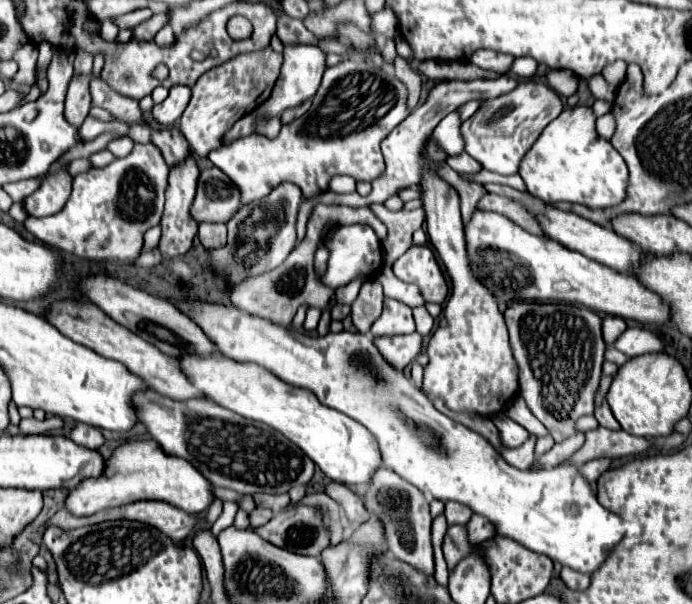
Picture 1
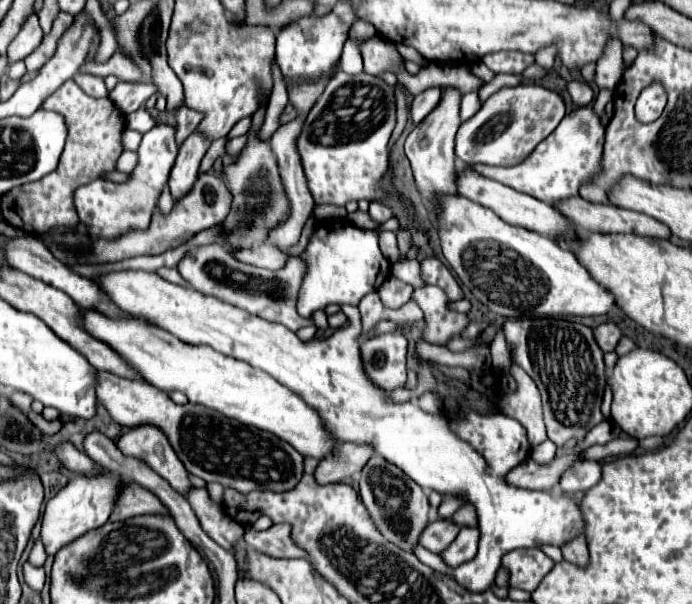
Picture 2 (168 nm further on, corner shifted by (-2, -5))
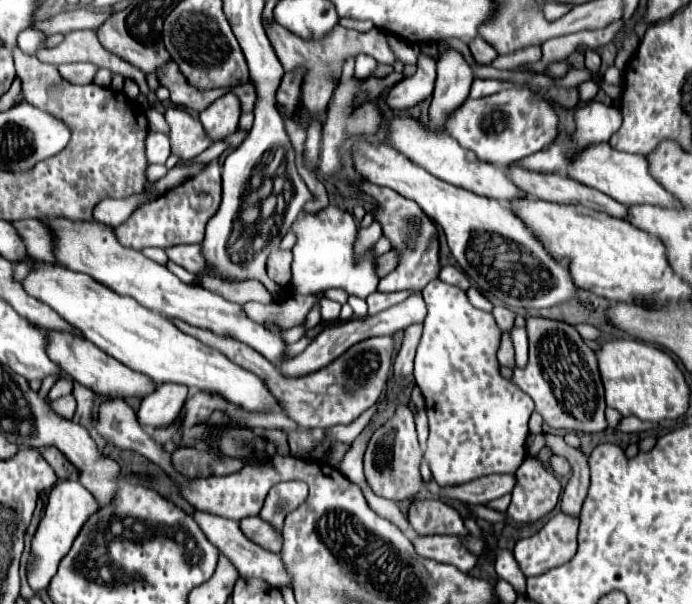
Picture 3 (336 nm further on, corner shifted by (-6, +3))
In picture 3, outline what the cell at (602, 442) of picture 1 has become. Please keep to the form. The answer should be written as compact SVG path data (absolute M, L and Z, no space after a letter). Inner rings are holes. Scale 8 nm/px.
M491 474L491 476L483 476L479 480L473 482L465 482L459 486L439 486L433 480L425 482L423 488L427 488L431 494L439 496L439 498L453 498L465 504L487 504L495 498L501 498L505 494L509 494L513 490L515 484L515 476L509 474Z

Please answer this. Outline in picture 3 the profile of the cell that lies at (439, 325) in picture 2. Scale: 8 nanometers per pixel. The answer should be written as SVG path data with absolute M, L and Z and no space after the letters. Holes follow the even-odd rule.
M433 280L423 288L423 298L427 304L427 318L413 374L425 398L429 440L423 456L429 462L435 482L441 486L453 486L487 474L515 474L525 460L525 438L529 436L527 422L533 412L533 400L499 374L497 350L503 336L501 328L489 312L475 308L467 294L457 286Z

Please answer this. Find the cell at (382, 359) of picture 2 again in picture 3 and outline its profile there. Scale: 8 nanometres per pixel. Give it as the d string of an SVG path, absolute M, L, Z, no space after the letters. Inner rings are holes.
M173 318L171 322L181 332L201 340L205 346L215 348L217 352L223 352L229 360L233 360L235 364L239 364L241 368L253 372L259 380L263 380L263 384L269 388L271 396L277 400L279 408L283 408L283 412L291 420L295 420L301 428L325 430L335 424L351 424L379 400L379 396L383 394L383 386L387 382L387 372L391 368L393 340L391 340L391 336L379 336L379 338L367 338L365 342L353 344L339 358L335 358L329 366L325 366L309 376L285 378L277 372L275 364L271 364L259 352L253 352L253 348L249 348L247 344L243 344L231 336L219 336L207 328L197 328L197 326L191 326L177 318Z

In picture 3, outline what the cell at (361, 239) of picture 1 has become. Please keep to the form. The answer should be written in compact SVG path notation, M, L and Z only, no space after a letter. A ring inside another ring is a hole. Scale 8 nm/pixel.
M327 206L325 210L319 210L315 214L301 212L299 218L293 222L291 232L295 234L297 242L291 248L293 252L293 294L315 294L319 290L329 290L329 288L343 288L347 294L367 298L377 290L379 276L375 274L375 258L365 254L365 258L359 264L353 264L353 242L357 236L357 220L337 208L337 206Z

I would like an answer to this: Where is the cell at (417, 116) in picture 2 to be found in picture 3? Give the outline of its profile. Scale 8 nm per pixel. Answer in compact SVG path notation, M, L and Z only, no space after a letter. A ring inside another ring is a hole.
M420 52L417 62L417 72L399 84L395 84L387 94L385 102L393 110L407 110L409 106L415 106L417 102L431 96L433 84L436 80L436 61Z

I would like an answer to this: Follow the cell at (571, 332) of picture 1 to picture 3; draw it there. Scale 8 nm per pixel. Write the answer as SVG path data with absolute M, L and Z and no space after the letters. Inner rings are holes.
M527 318L529 362L525 368L513 370L513 382L533 398L535 410L557 430L601 432L607 428L603 384L597 370L597 358L571 324Z

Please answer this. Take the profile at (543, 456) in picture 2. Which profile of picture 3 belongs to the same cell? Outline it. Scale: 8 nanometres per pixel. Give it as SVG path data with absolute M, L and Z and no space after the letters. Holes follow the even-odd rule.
M527 458L515 472L515 478L513 500L505 512L509 520L531 524L555 508L561 484L547 466Z

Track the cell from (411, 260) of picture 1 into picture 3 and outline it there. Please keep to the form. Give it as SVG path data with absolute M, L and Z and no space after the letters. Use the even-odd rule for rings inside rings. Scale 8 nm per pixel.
M443 266L439 278L441 278L443 282L453 284L453 286L459 286L459 288L463 288L463 290L469 290L469 288L471 288L469 278L467 278L461 270L457 270L457 268L453 268L453 266Z

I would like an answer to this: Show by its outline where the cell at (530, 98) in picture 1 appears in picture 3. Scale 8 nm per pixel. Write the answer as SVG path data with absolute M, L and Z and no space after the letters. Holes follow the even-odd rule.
M505 90L487 98L467 98L445 120L443 130L463 148L475 152L479 160L495 166L507 166L543 150L551 140L555 140L557 114L551 104L533 96L529 90Z

